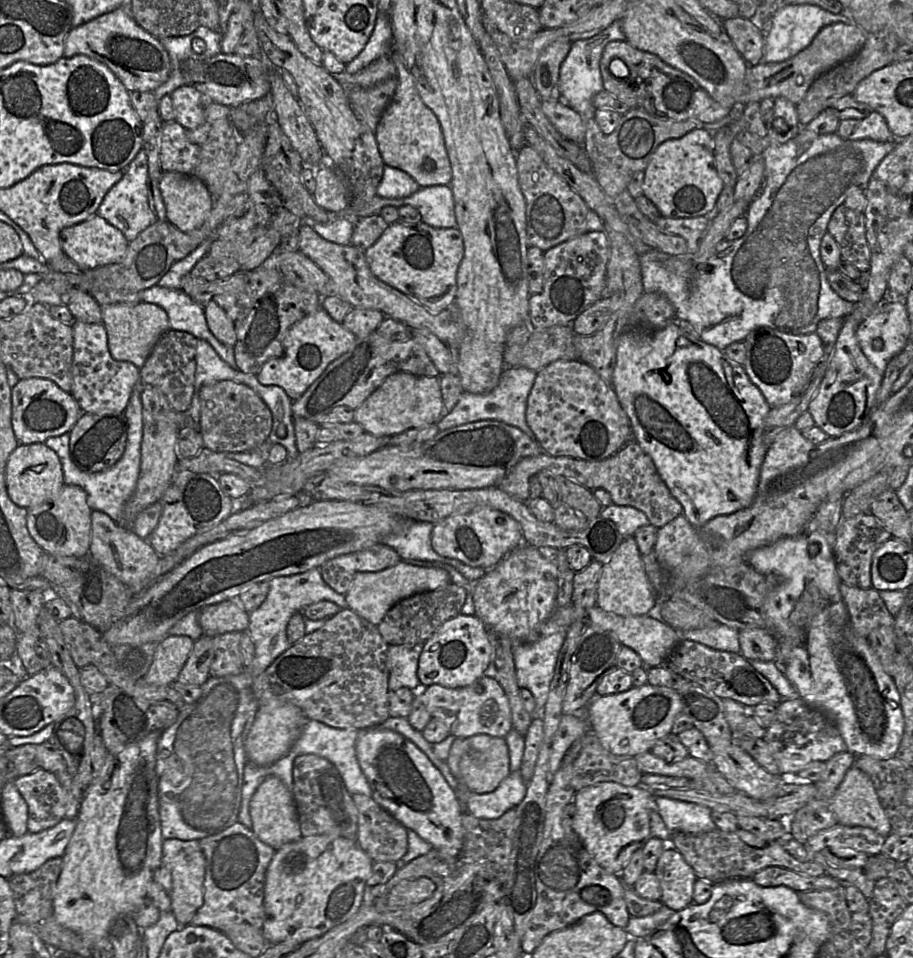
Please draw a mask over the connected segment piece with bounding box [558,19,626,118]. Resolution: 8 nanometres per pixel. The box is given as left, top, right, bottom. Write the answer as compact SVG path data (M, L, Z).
M621 19L615 20L605 30L591 38L572 42L570 51L561 64L558 82L560 103L569 105L583 117L594 118L596 108L592 99L597 93L604 91L600 61L605 46L611 41L626 41Z

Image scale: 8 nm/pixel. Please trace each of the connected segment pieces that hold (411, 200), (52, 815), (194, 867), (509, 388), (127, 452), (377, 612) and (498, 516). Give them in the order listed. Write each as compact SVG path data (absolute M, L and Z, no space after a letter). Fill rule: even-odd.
M449 185L420 187L414 194L398 199L382 198L376 194L356 216L363 219L379 214L385 206L399 208L403 205L416 208L421 215L421 222L433 228L455 228L457 225L453 193Z
M39 768L13 783L28 806L27 832L39 833L65 817L64 793L55 774Z
M164 839L162 855L162 864L165 864L172 874L171 910L181 926L189 925L204 902L205 856L200 842Z
M506 367L498 384L490 392L472 394L463 392L454 408L436 422L440 431L480 420L497 420L519 428L530 438L534 434L526 422L527 398L535 381L536 372L525 367Z
M140 379L136 381L124 415L128 422L127 444L122 457L110 468L100 472L85 472L80 470L71 460L69 454L69 433L48 438L44 444L58 455L63 469L64 485L77 485L87 493L87 503L92 510L108 514L119 524L130 525L125 518L125 505L135 491L140 472L141 441L143 436L143 420L141 417Z
M401 560L381 571L358 573L344 596L348 608L370 623L378 625L389 609L400 600L419 592L439 589L450 583L452 583L450 574L442 567L416 566Z
M491 507L451 515L434 524L431 535L432 548L440 556L484 569L494 568L509 552L523 543L524 536L519 522L509 514Z

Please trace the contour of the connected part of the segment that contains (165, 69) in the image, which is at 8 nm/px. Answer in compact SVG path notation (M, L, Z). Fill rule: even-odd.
M123 8L72 27L64 43L64 57L85 55L106 65L129 91L151 91L169 77L170 58L160 40L143 30Z

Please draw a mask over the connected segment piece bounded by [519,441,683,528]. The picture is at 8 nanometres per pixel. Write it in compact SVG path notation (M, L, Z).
M628 441L618 452L601 461L585 461L570 457L553 457L541 453L519 461L528 475L528 480L539 473L565 476L590 490L606 490L615 505L628 505L644 512L649 524L661 528L683 514L680 502L671 494L669 488L657 472L651 457L635 441Z

